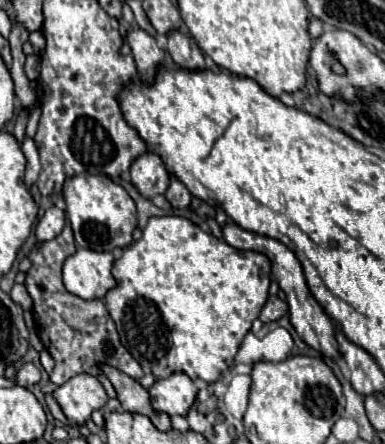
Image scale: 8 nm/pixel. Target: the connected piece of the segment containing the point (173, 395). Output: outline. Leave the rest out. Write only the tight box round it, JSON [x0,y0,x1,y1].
[149,371,197,415]

